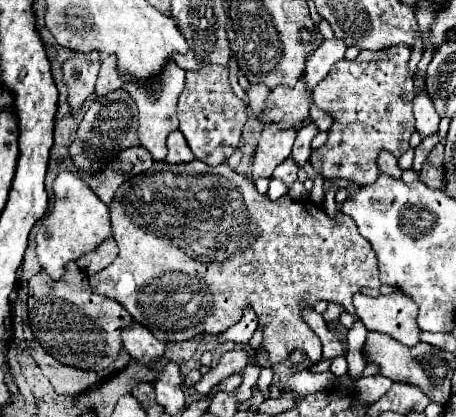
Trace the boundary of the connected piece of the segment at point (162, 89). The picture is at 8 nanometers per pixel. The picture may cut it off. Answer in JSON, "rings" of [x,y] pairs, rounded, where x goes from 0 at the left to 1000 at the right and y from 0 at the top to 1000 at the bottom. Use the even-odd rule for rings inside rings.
{"rings":[[[382,144],[368,149],[368,158],[360,158],[360,177],[351,177],[351,187],[342,187],[342,197],[333,197],[333,206],[298,206],[298,197],[289,197],[285,187],[272,192],[272,216],[285,221],[285,230],[294,235],[298,254],[303,254],[307,345],[333,369],[338,384],[360,384],[360,374],[368,365],[364,360],[364,326],[390,307],[386,245],[390,245],[399,211],[404,211],[404,168],[390,163]]]}

